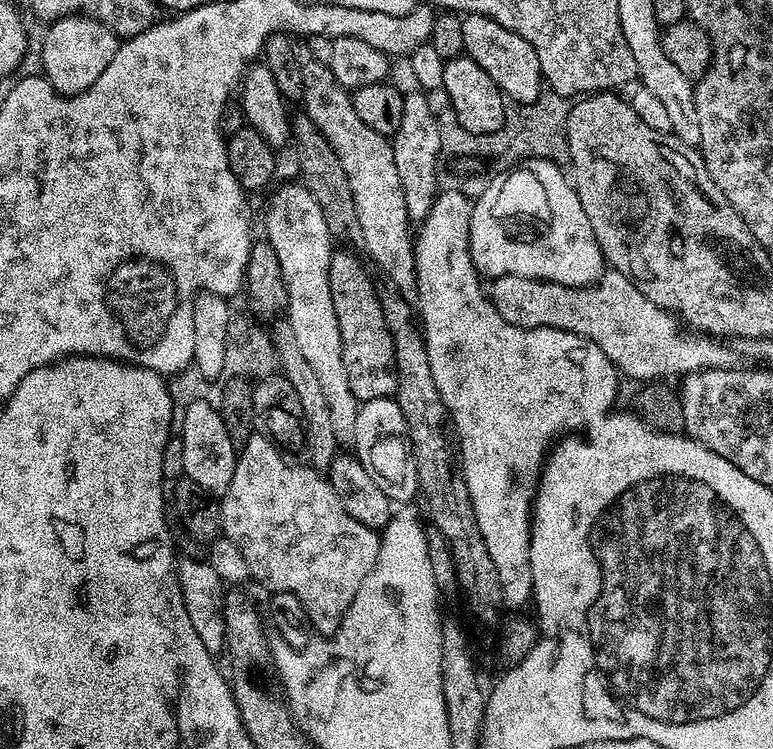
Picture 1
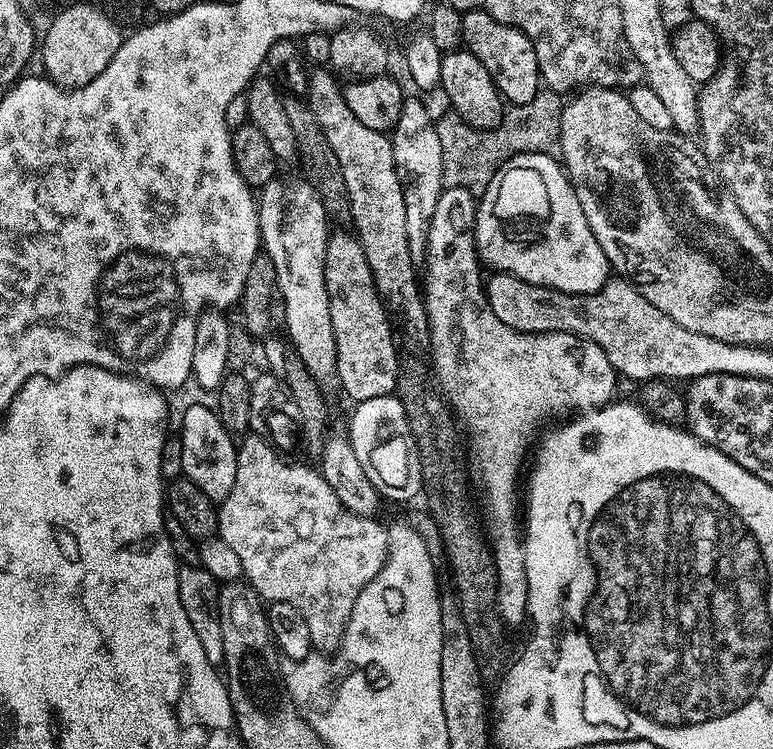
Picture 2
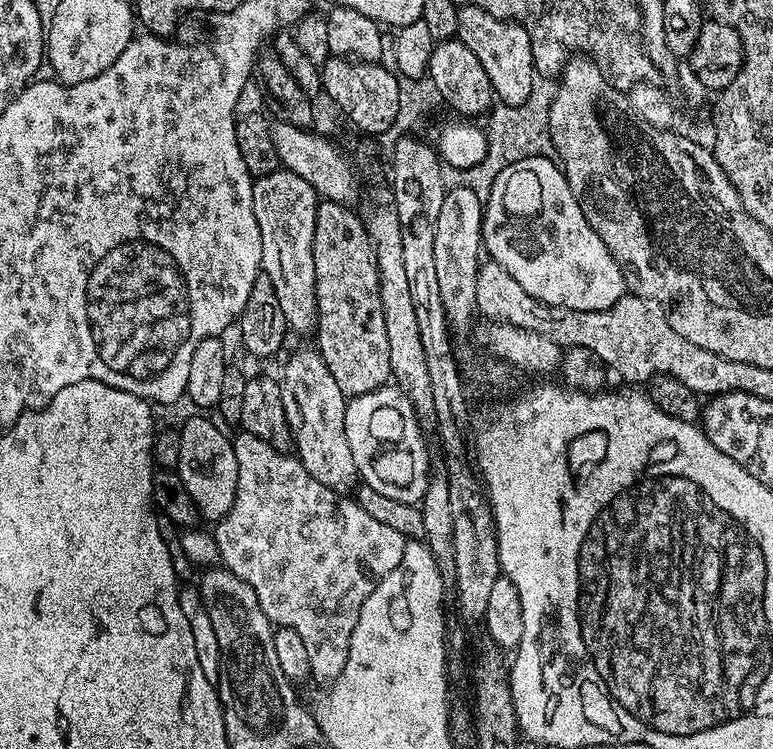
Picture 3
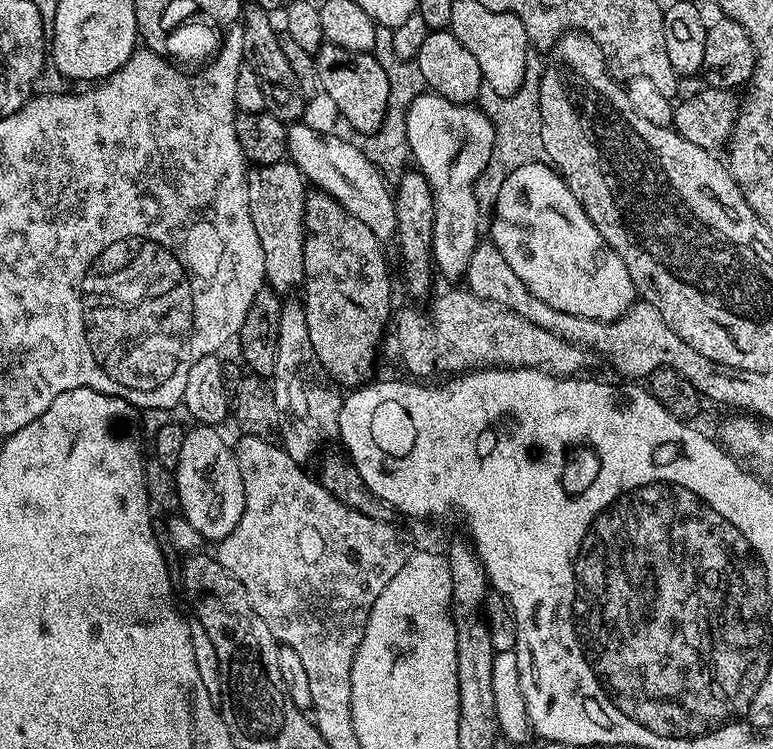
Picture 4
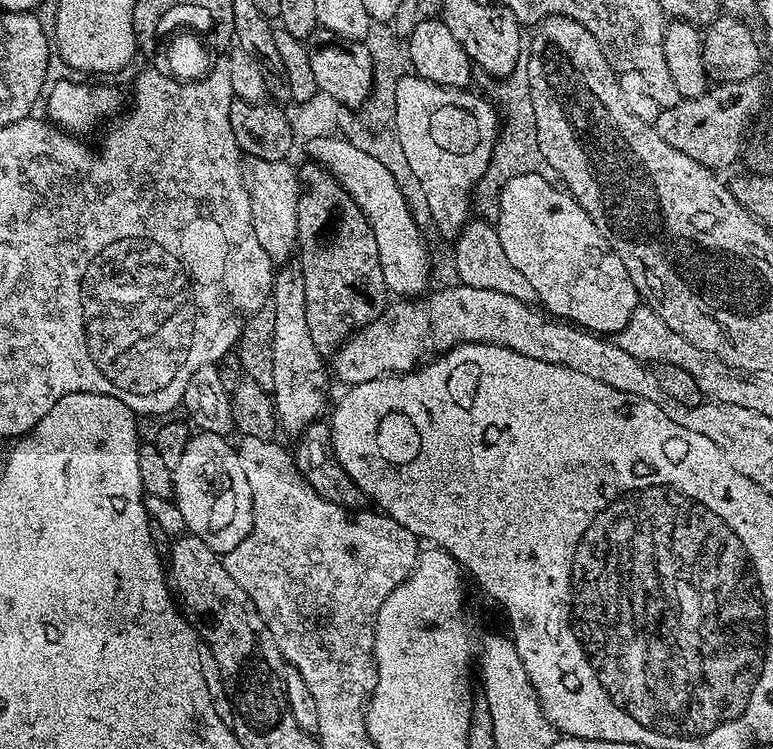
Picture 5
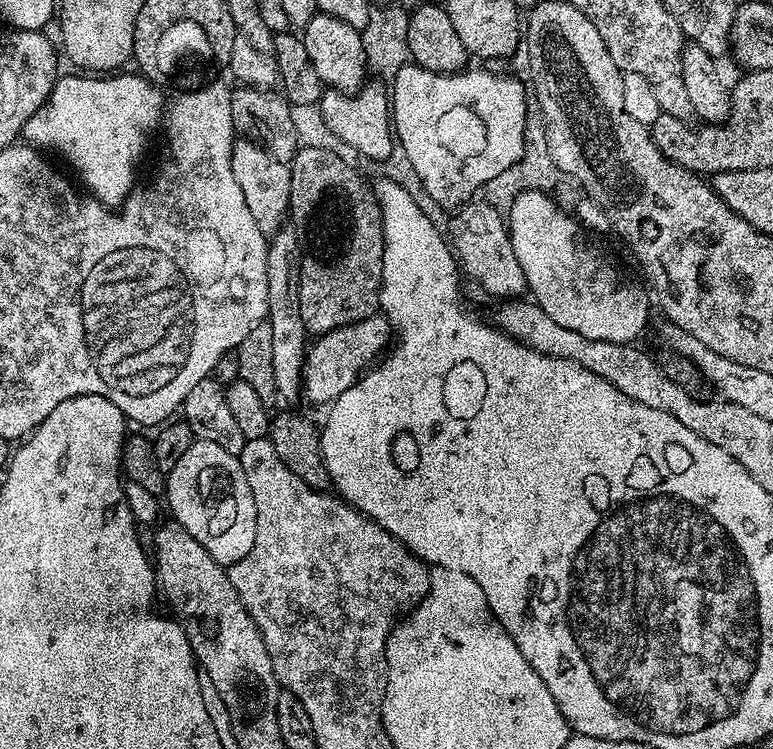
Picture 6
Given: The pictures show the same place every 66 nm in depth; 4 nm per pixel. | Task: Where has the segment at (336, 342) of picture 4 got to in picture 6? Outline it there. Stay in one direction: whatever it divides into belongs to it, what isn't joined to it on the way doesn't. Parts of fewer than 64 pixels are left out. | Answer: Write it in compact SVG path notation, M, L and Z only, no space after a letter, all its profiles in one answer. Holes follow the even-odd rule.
M301 147L291 160L290 220L300 240L300 309L305 333L323 334L377 315L382 286L384 223L380 206L364 180L340 157L339 151Z

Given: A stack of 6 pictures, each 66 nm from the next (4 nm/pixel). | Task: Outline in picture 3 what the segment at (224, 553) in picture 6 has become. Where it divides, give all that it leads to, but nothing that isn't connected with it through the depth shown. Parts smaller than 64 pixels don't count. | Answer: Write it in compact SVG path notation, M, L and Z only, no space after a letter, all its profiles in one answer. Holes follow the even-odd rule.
M196 414L178 431L182 442L180 467L178 469L182 482L194 502L197 513L211 522L218 522L234 506L234 494L238 486L238 458L234 458L232 440L224 437L225 429L215 419L207 420L207 415Z

